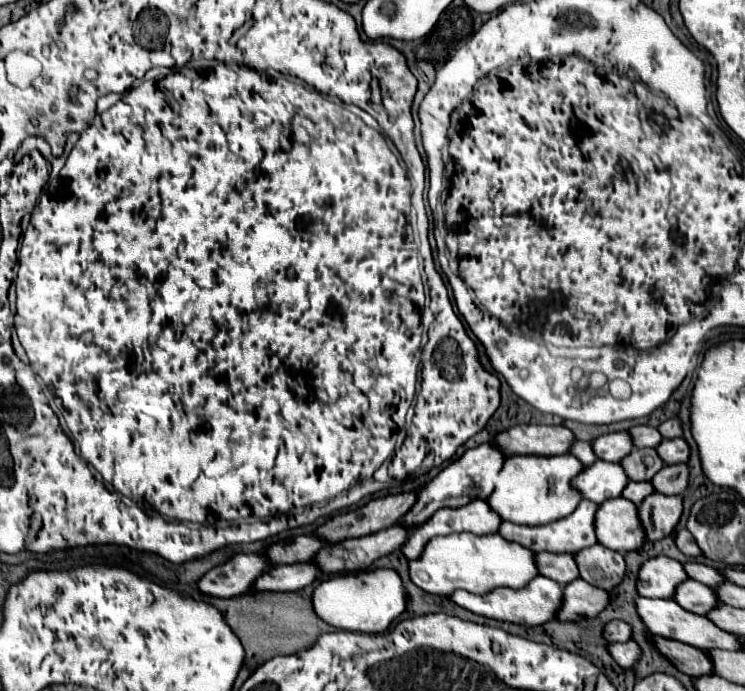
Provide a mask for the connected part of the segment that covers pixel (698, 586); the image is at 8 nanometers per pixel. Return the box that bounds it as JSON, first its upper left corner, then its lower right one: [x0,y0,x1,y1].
[674,580,720,616]

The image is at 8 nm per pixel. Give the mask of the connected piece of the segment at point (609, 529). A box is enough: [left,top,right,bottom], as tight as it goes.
[598,498,646,552]

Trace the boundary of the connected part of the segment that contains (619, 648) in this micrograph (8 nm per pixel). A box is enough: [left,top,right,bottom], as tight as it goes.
[608,640,642,668]

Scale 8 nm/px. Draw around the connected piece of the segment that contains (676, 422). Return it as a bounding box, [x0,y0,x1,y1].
[658,418,682,438]

